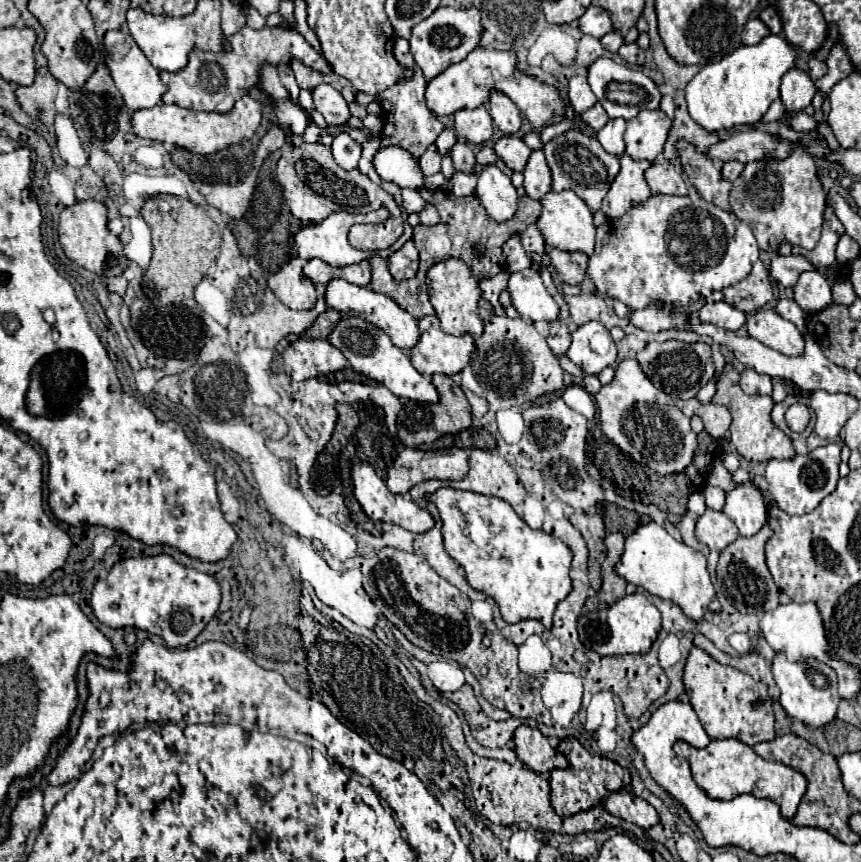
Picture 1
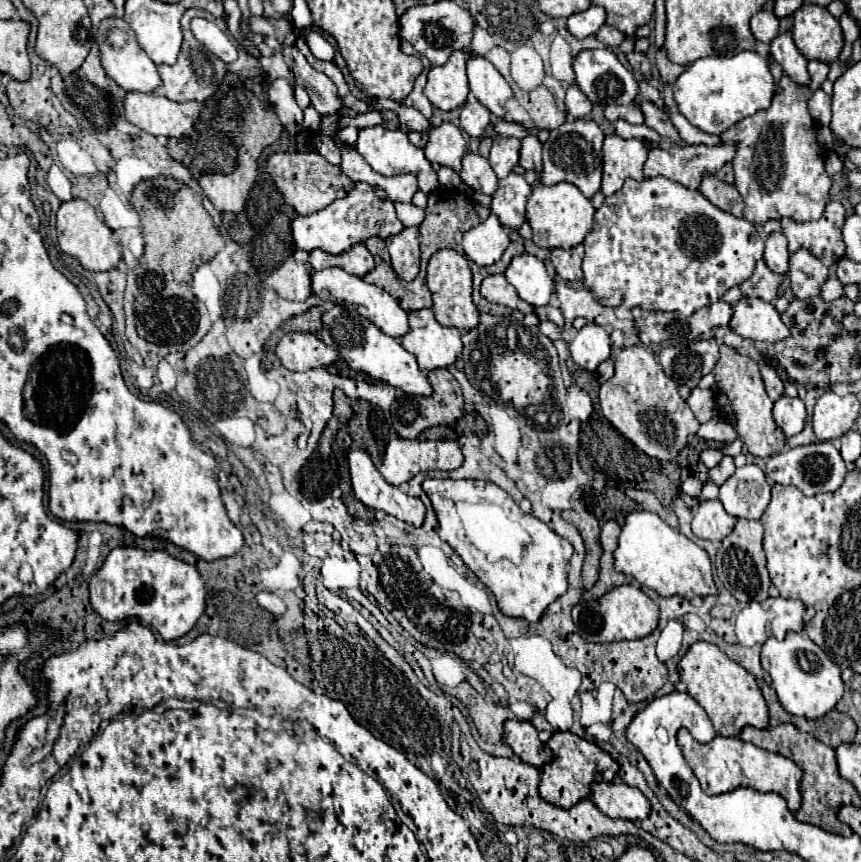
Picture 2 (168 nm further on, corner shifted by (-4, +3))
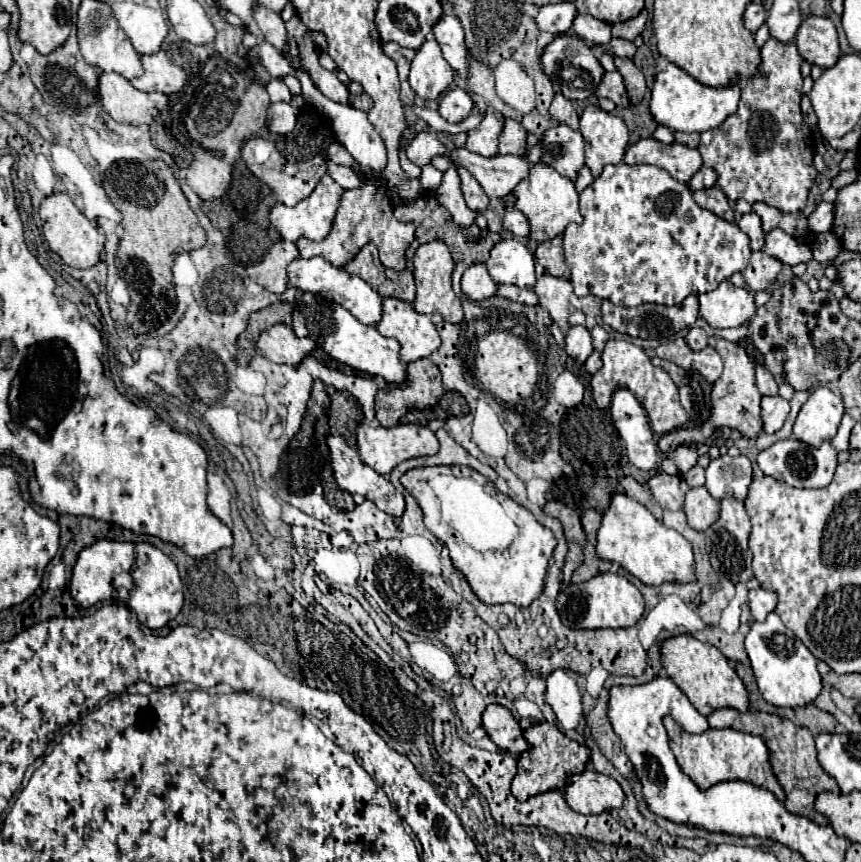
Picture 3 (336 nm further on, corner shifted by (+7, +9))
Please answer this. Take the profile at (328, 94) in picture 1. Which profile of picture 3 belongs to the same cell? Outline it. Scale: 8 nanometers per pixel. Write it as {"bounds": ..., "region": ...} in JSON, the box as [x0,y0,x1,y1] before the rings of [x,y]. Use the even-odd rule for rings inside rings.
{"bounds":[253,3,287,53],"region":[[[255,3],[253,7],[253,19],[257,21],[261,33],[265,35],[265,39],[281,53],[287,51],[287,31],[283,25],[283,19],[279,13],[269,11],[267,7]]]}

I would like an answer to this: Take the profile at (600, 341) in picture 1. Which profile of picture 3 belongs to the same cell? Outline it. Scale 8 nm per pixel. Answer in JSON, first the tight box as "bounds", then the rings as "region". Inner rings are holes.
{"bounds":[565,327,593,363],"region":[[[571,327],[569,333],[565,335],[565,351],[569,357],[573,357],[579,363],[585,363],[587,357],[593,353],[593,345],[591,345],[591,333],[587,331],[587,327]]]}

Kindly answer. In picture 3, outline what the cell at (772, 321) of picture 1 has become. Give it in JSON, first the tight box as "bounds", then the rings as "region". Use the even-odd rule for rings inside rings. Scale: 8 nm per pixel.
{"bounds":[697,281,757,329],"region":[[[723,281],[717,289],[701,293],[697,297],[699,297],[699,315],[711,327],[719,329],[747,325],[757,311],[753,295],[747,289],[735,287],[731,281]]]}

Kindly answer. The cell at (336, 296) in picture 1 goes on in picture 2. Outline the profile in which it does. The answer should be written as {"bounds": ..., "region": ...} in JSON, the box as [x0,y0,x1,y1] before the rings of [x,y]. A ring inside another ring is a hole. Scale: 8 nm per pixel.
{"bounds":[312,267,410,337],"region":[[[332,267],[332,269],[324,269],[324,271],[314,271],[312,291],[314,291],[314,295],[318,295],[324,301],[334,301],[344,307],[352,305],[362,317],[370,319],[378,329],[382,329],[390,337],[404,337],[410,331],[408,313],[398,305],[398,301],[394,297],[390,297],[390,293],[386,293],[382,287],[368,285],[366,281],[346,273],[344,269]]]}

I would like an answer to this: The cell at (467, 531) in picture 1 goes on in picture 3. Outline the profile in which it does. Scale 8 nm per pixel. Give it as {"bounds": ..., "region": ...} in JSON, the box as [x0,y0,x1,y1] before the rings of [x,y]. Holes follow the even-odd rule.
{"bounds":[401,465,557,607],"region":[[[437,465],[409,469],[401,485],[417,499],[427,529],[445,543],[455,569],[465,575],[483,603],[529,607],[541,595],[547,561],[557,541],[523,505],[501,495],[493,481],[471,467]]]}

